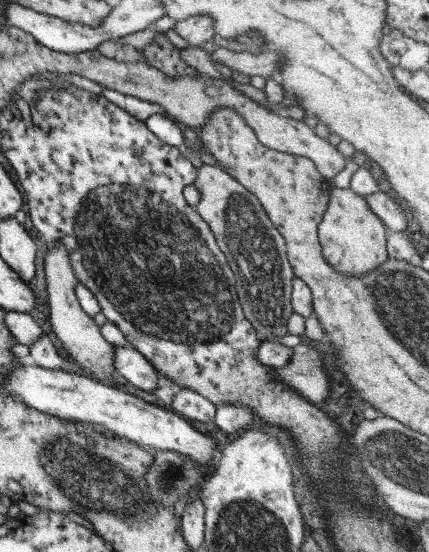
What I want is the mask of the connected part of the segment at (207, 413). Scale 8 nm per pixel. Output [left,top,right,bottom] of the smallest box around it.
[168,388,217,423]

